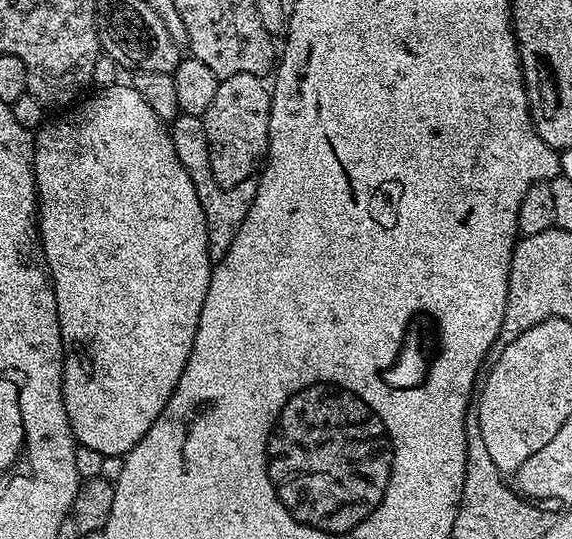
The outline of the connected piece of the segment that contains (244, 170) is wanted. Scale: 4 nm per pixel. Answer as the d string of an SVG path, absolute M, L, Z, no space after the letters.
M254 74L223 77L218 86L218 94L214 94L214 102L210 102L210 110L206 110L202 118L204 136L208 139L208 168L223 188L233 188L238 186L238 182L253 179L265 159L272 94L269 85L264 85L264 82Z

